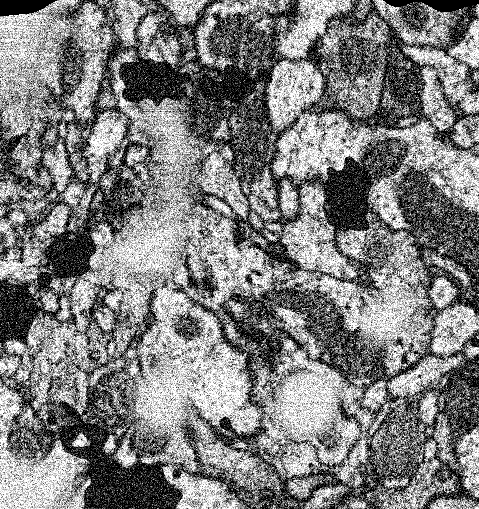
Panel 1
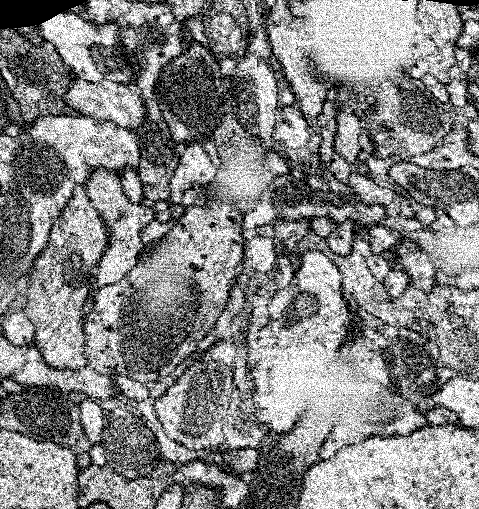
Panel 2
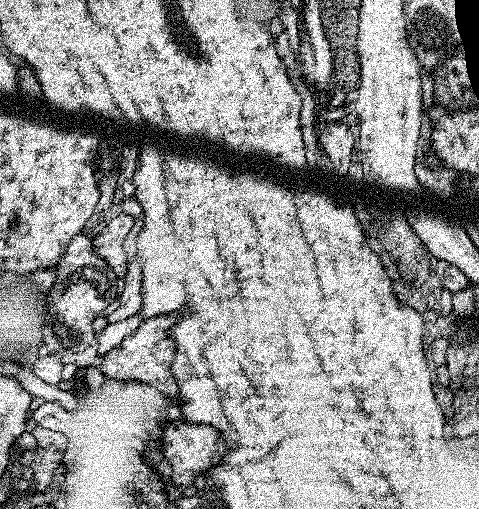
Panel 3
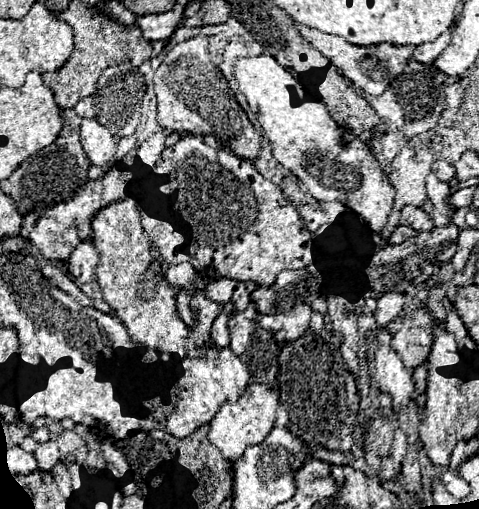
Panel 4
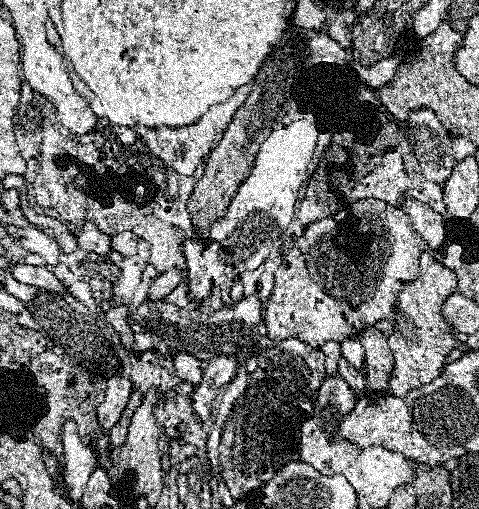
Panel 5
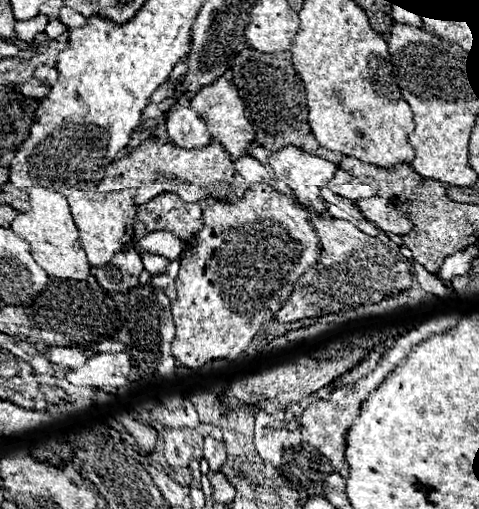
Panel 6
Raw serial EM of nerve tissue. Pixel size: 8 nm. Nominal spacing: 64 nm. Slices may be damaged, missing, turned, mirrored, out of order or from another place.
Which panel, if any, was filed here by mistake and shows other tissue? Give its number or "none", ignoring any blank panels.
3

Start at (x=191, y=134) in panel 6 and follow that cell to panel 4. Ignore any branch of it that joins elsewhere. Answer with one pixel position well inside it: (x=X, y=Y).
(x=81, y=264)

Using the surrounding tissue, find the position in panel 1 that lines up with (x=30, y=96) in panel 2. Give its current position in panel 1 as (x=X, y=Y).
(x=366, y=86)

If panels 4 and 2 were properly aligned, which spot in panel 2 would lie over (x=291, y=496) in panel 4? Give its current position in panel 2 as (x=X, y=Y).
(x=115, y=21)

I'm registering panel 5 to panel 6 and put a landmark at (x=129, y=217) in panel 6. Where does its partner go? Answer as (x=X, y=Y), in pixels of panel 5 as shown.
(x=382, y=395)

